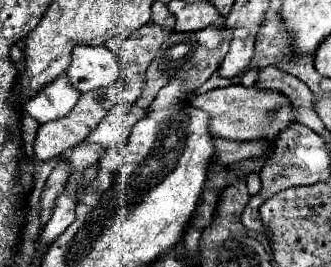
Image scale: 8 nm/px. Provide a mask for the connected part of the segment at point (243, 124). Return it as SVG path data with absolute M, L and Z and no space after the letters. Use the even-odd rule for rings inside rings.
M229 85L221 89L213 89L203 95L193 95L187 99L187 103L199 111L209 113L209 133L211 137L221 137L221 139L233 139L233 141L247 141L247 139L261 139L261 137L277 137L279 131L287 129L289 123L293 123L293 105L291 101L271 89L257 89L257 87L243 87L243 85ZM273 109L279 109L279 119L269 121L265 125L267 113Z

